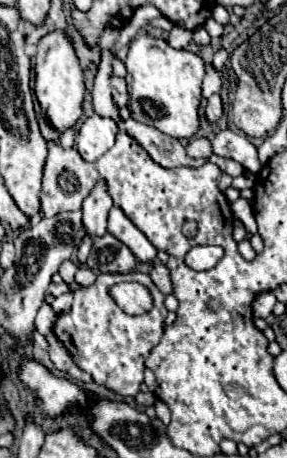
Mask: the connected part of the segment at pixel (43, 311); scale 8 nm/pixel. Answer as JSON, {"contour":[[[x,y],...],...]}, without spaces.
{"contour":[[[44,303],[36,315],[36,329],[42,333],[42,335],[50,335],[52,333],[52,327],[54,327],[54,319],[56,319],[56,313],[52,311],[52,307],[48,303]]]}

